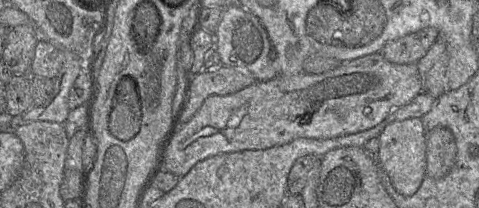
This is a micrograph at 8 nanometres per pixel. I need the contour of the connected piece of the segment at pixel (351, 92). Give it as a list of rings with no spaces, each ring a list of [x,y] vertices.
[[[381,52],[362,56],[348,62],[341,62],[341,64],[337,68],[329,70],[322,74],[299,73],[291,76],[277,76],[276,78],[268,81],[256,81],[250,86],[247,86],[234,94],[212,95],[207,97],[199,110],[188,122],[186,122],[185,124],[177,123],[175,129],[173,130],[173,138],[167,149],[164,170],[171,172],[178,177],[183,177],[197,162],[218,154],[239,152],[243,150],[267,149],[270,147],[287,144],[297,138],[329,139],[362,132],[371,129],[383,122],[392,111],[408,104],[422,91],[423,85],[416,63],[394,64],[387,61]]]

